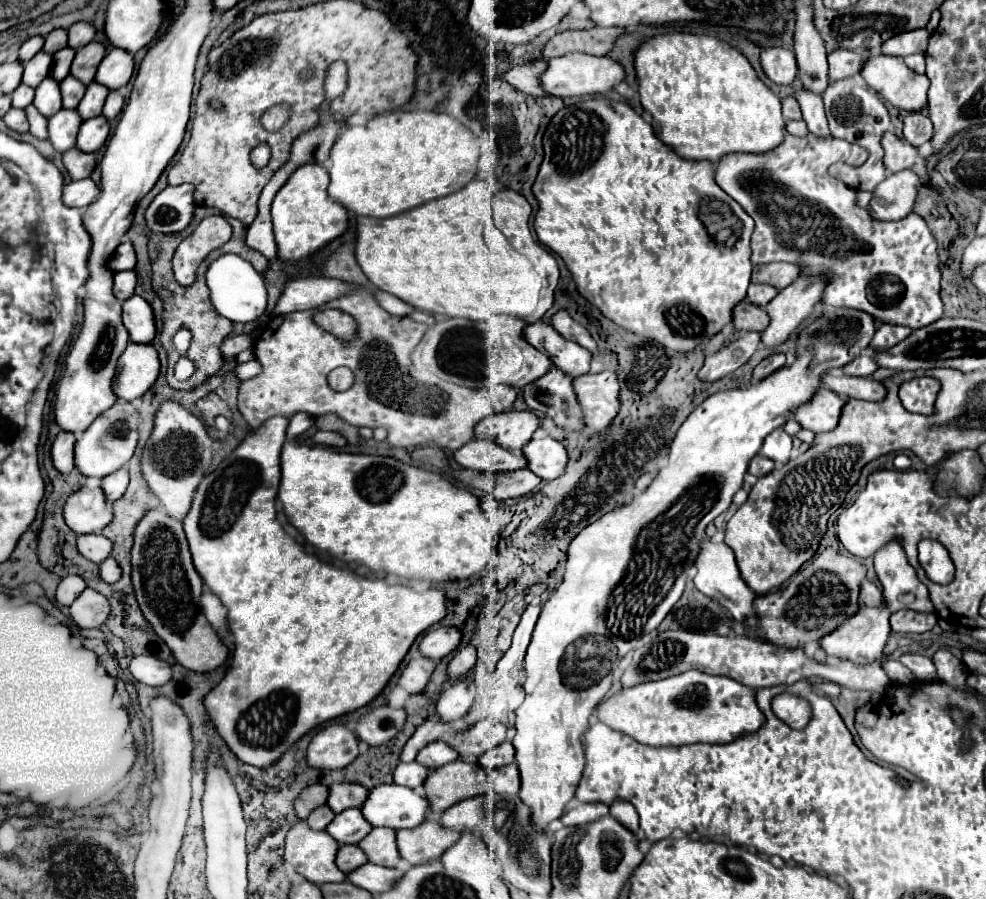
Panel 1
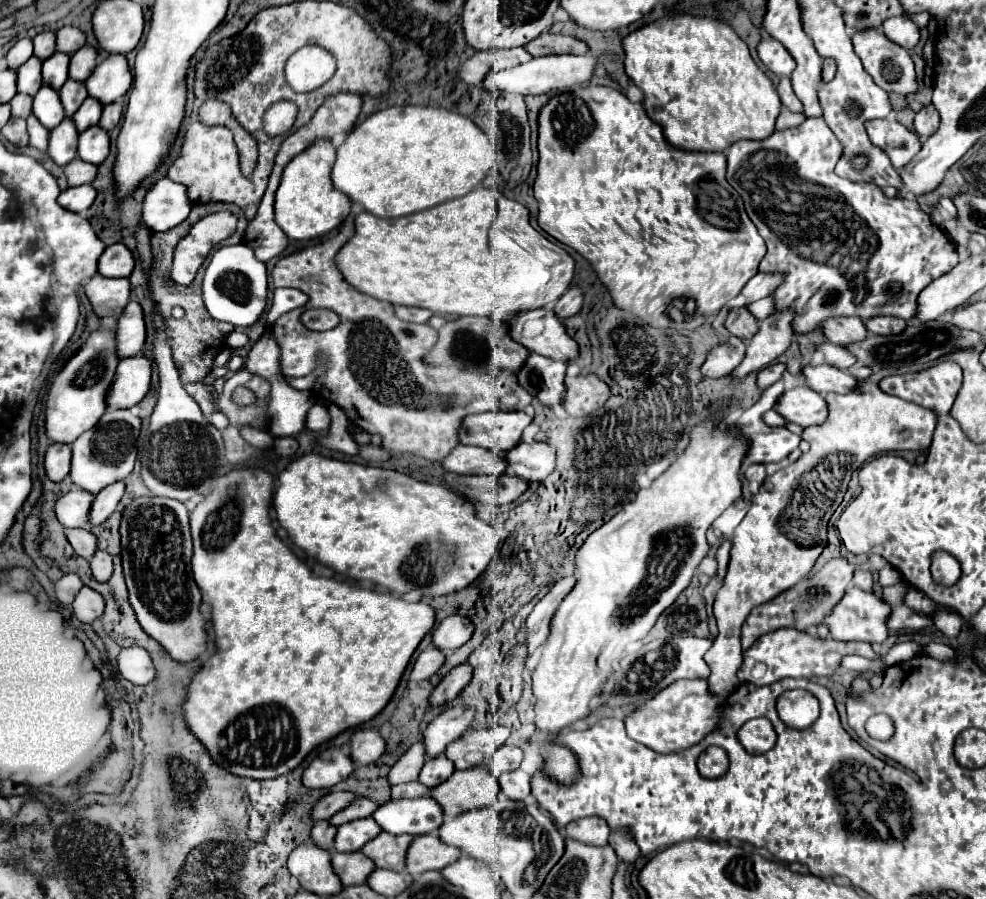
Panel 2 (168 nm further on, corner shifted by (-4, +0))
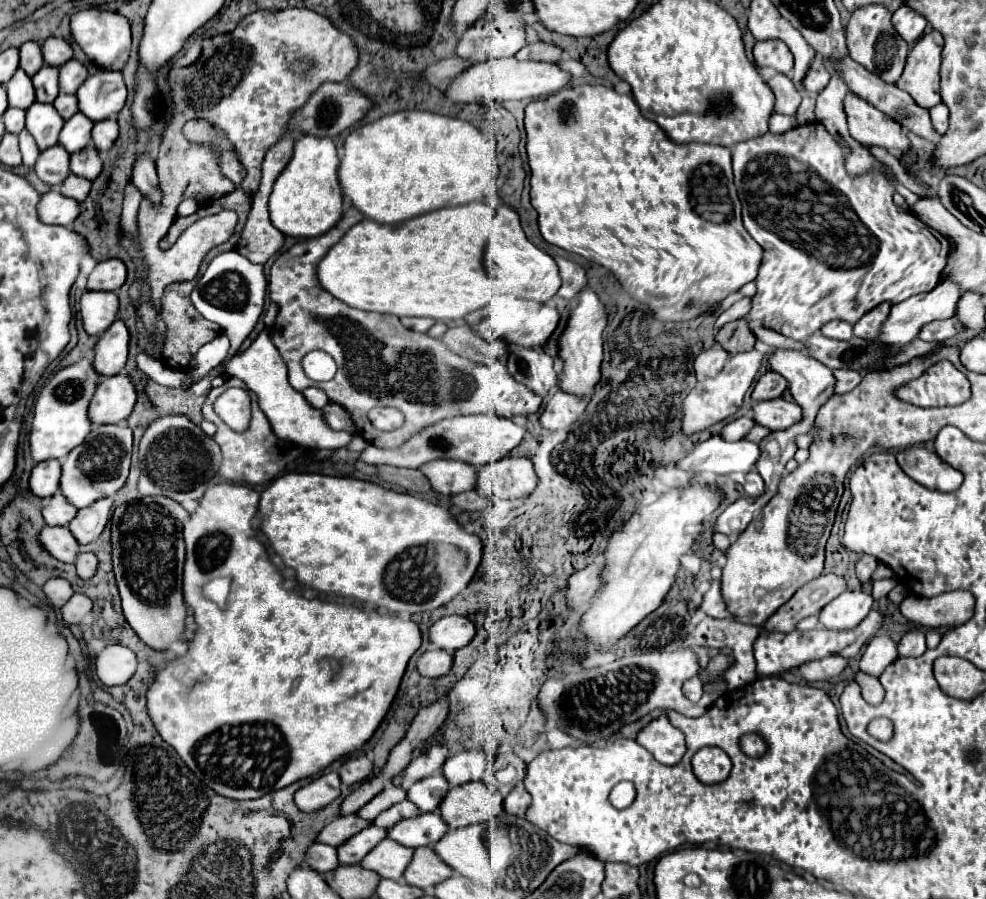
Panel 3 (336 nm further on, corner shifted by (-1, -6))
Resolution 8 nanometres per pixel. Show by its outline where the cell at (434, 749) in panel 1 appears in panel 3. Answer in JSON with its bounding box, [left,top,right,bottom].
[407,774,449,812]

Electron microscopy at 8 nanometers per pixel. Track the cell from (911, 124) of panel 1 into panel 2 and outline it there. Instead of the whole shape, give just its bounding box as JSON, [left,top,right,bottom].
[914,104,940,138]

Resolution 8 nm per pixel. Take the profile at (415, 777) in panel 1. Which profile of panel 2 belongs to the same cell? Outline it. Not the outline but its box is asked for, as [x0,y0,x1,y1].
[392,782,428,800]

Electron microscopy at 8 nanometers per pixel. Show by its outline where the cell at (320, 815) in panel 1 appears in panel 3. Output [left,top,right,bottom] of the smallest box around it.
[305,842,339,874]

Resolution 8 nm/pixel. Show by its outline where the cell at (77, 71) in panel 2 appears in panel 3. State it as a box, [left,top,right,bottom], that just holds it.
[59,58,87,94]

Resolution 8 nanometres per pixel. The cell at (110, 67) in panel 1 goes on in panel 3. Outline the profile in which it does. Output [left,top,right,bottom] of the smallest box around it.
[77,70,127,122]

